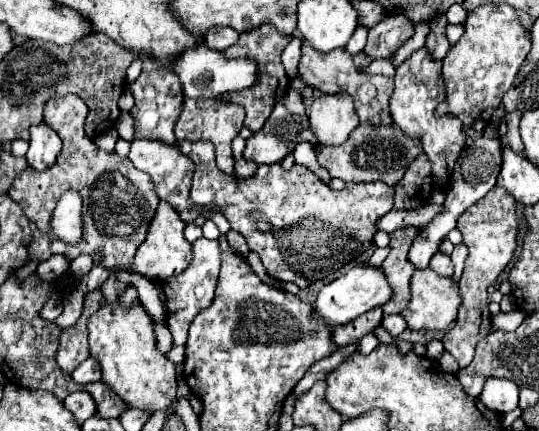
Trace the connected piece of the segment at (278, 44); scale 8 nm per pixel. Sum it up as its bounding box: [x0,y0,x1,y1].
[220,25,290,131]

